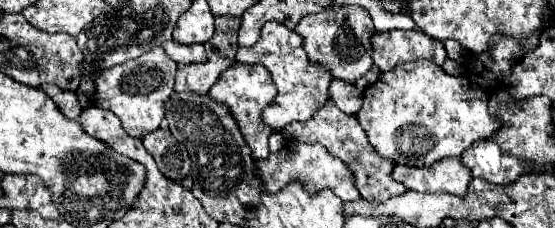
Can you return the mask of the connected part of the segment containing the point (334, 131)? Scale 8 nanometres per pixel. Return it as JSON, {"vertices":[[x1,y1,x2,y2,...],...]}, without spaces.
{"vertices":[[328,100,320,110,316,110,316,114,310,120,292,122,286,128,282,128,282,132,284,132,286,140,326,146,330,150,330,154,340,158,352,170,356,188,366,202,386,202,394,196,408,192,408,188,404,184,400,184,392,178,394,162,388,162,386,158,380,158,380,154,376,154,376,150,368,142,368,136,366,136,364,128,360,126,360,122,356,120,356,116,348,116,348,114,340,112,332,100]]}

